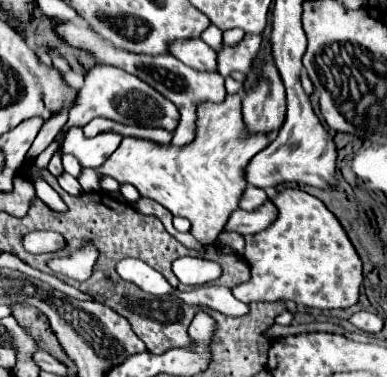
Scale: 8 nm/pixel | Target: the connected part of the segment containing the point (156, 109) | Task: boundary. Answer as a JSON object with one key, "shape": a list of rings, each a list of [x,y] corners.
{"shape":[[[96,65],[86,73],[86,81],[78,93],[78,101],[69,110],[68,121],[57,136],[65,136],[72,126],[84,127],[94,117],[108,117],[124,125],[158,127],[158,129],[166,129],[174,133],[180,113],[172,101],[168,101],[164,95],[160,95],[156,89],[152,89],[138,77],[126,73],[124,69],[112,67],[112,65]]]}

